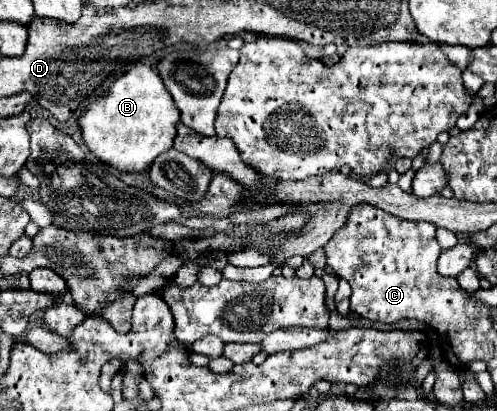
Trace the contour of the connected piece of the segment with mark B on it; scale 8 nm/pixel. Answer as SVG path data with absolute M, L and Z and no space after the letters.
M136 66L122 74L78 120L88 150L108 166L130 174L146 172L162 152L172 148L178 122L178 108L170 92L162 86L158 72L148 66Z

